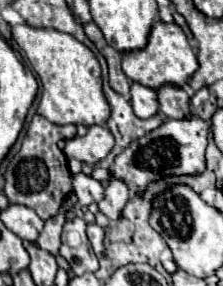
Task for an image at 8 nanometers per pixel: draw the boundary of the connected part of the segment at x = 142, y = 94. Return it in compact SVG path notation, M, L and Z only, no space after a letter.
M134 83L132 85L132 107L134 107L134 113L140 117L140 119L150 119L158 113L158 99L156 99L156 91L148 89L148 87L142 87L140 83Z

